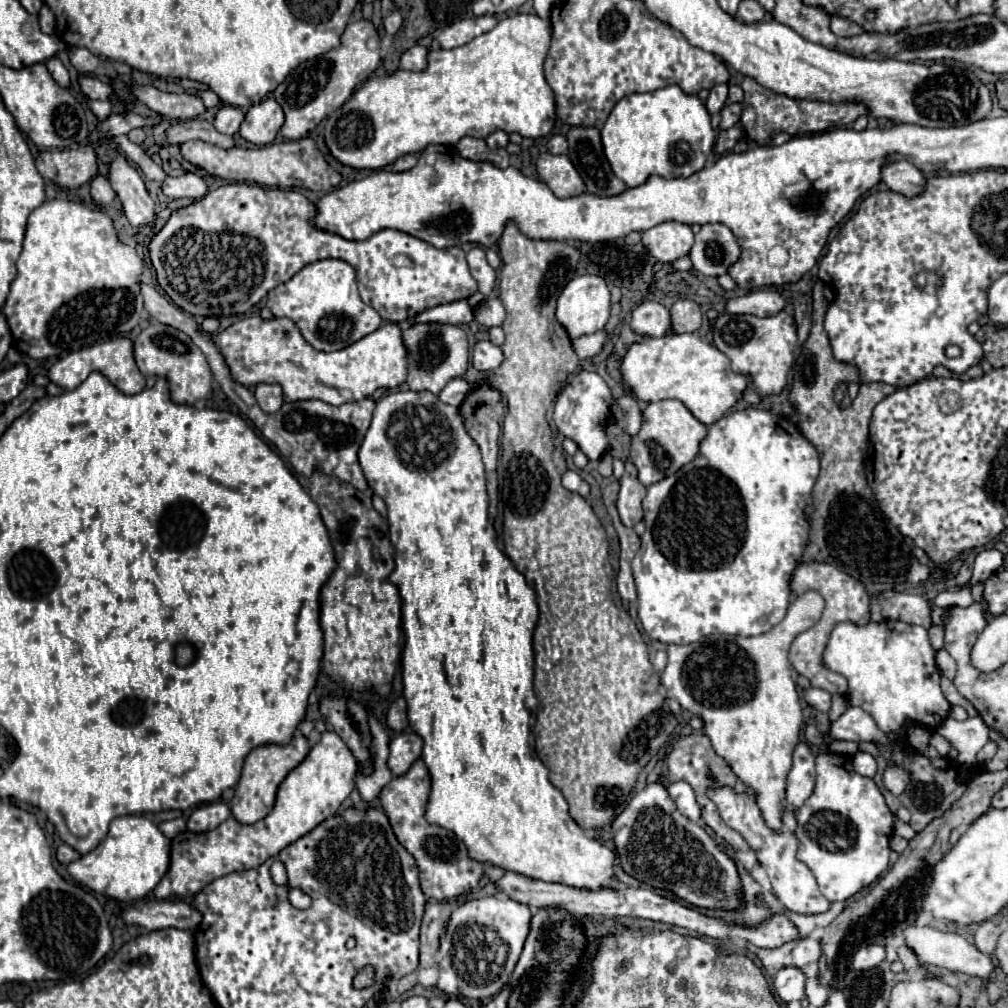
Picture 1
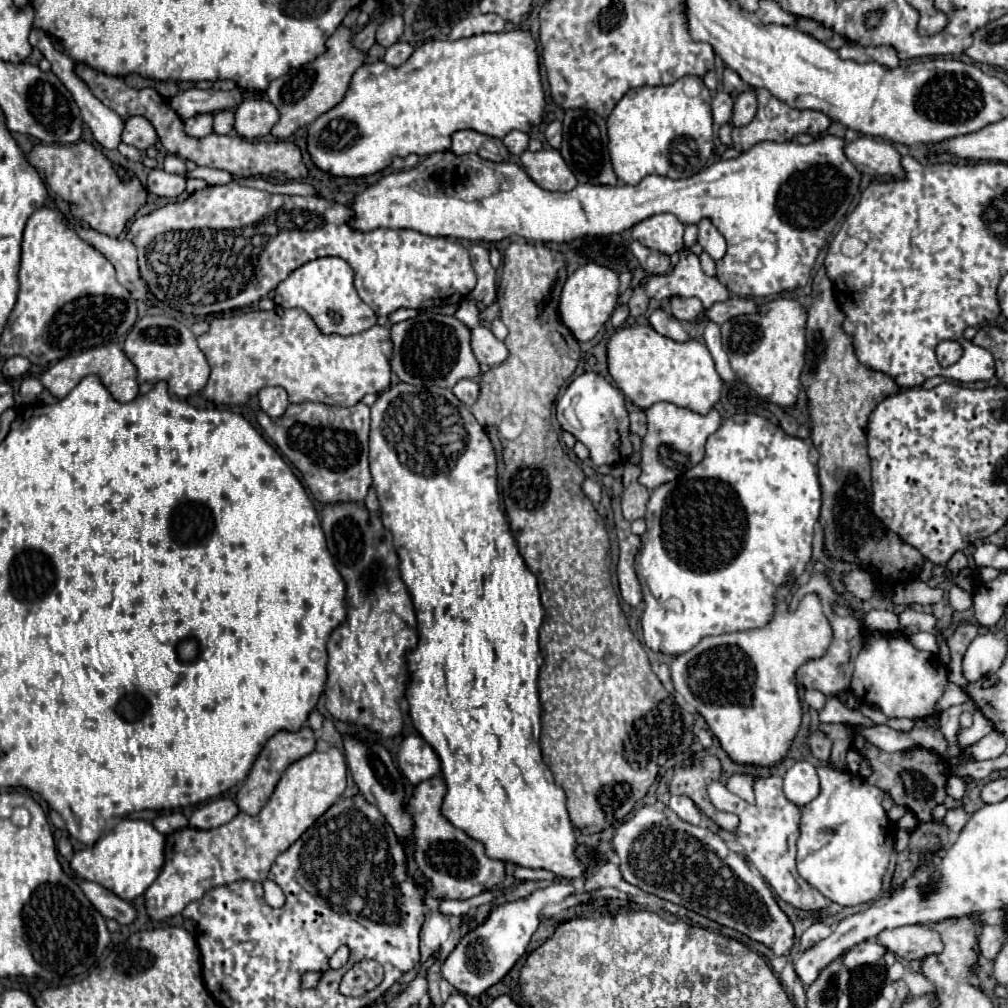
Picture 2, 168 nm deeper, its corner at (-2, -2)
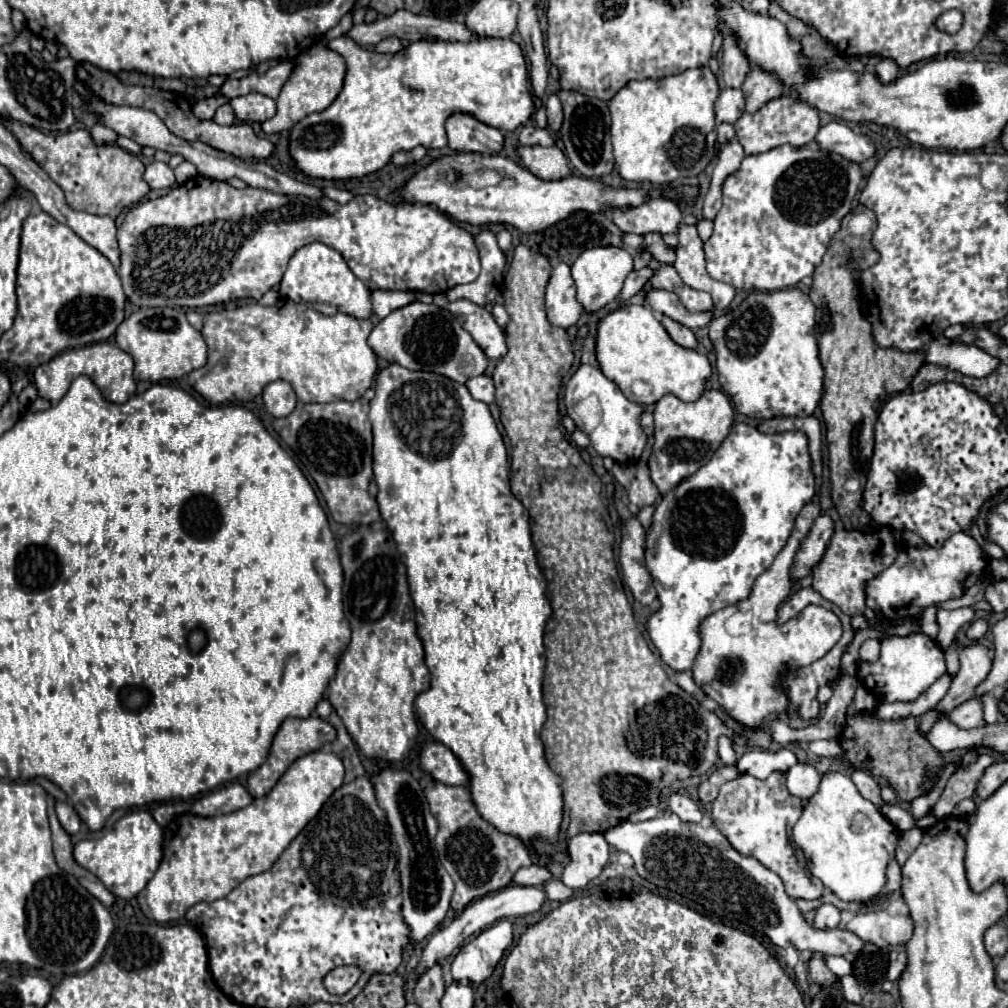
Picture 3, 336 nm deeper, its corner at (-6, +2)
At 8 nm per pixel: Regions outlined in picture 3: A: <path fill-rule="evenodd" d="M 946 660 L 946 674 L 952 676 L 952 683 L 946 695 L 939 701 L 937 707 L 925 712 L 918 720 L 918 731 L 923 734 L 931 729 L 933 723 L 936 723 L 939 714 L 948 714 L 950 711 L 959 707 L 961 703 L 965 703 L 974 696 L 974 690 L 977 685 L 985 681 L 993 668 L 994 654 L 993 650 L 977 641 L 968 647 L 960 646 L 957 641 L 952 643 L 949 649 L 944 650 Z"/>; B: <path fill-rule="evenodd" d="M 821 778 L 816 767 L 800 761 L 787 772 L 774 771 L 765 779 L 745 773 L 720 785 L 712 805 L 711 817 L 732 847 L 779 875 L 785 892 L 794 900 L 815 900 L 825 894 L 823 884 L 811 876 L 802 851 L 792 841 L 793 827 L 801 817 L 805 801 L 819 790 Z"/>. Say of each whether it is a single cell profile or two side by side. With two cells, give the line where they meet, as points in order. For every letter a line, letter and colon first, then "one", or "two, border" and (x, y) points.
A: two, border (961, 647), (957, 655), (959, 668), (953, 678)
B: two, border (786, 772), (786, 789), (804, 801)

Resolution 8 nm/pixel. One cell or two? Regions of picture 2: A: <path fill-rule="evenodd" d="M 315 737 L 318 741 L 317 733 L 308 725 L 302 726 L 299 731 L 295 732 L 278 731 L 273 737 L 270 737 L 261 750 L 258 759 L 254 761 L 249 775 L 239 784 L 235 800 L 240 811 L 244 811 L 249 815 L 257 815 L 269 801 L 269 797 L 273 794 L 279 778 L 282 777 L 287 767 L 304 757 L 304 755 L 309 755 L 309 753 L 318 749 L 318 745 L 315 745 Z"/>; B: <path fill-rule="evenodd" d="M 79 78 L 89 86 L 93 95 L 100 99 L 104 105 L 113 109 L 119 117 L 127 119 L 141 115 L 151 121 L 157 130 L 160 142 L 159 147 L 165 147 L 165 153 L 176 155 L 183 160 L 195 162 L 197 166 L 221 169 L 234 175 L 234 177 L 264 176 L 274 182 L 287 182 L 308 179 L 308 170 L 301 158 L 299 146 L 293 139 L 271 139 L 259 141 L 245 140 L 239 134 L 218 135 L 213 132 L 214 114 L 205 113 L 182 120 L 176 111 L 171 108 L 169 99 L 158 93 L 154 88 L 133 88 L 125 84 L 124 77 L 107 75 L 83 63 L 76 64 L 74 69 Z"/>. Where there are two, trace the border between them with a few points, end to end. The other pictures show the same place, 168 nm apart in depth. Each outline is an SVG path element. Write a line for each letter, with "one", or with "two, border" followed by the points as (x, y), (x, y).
A: one
B: two, border (184, 120), (183, 129), (188, 134), (200, 137), (212, 132)

